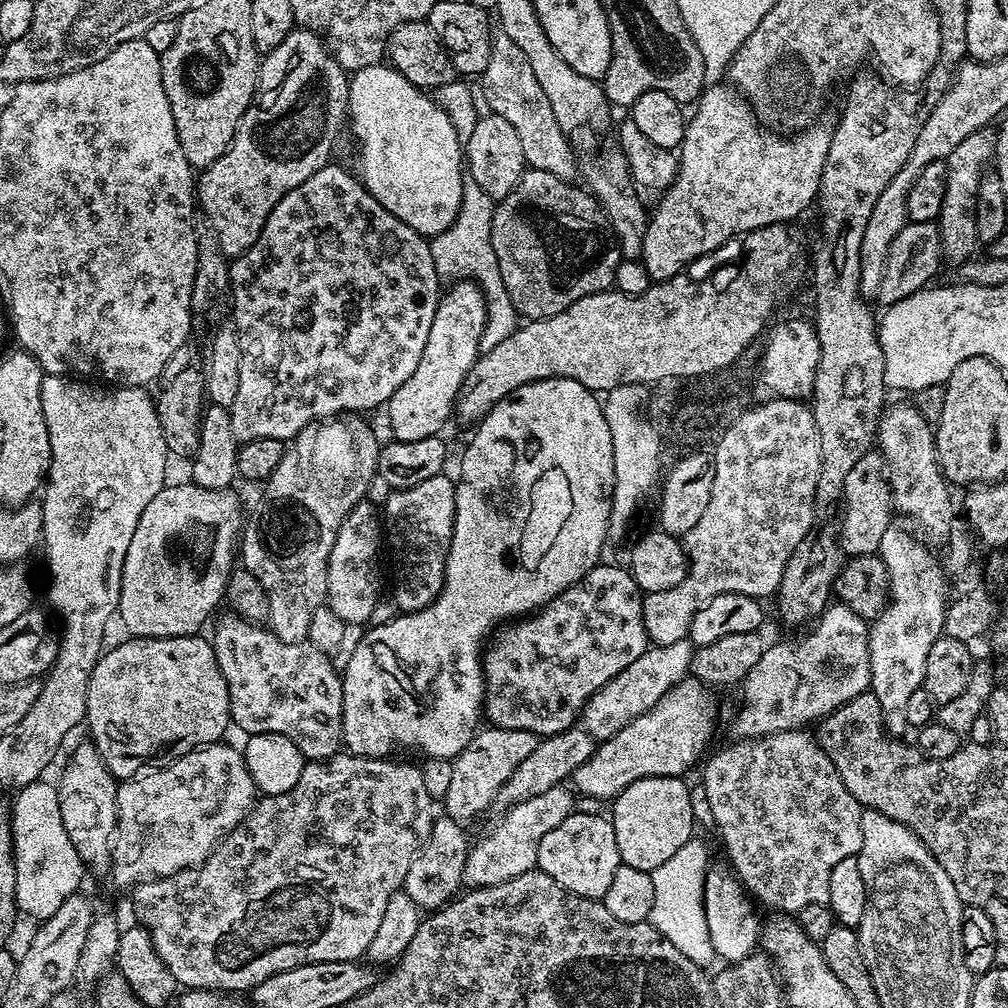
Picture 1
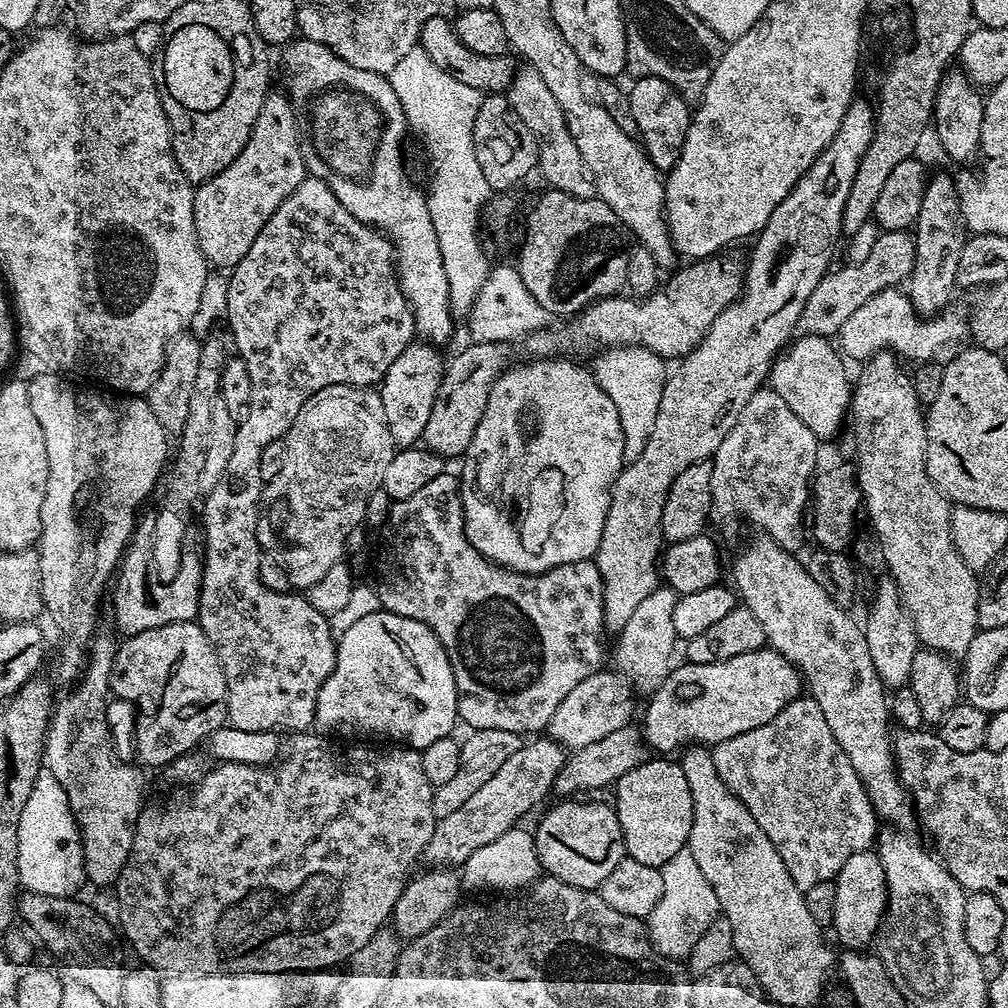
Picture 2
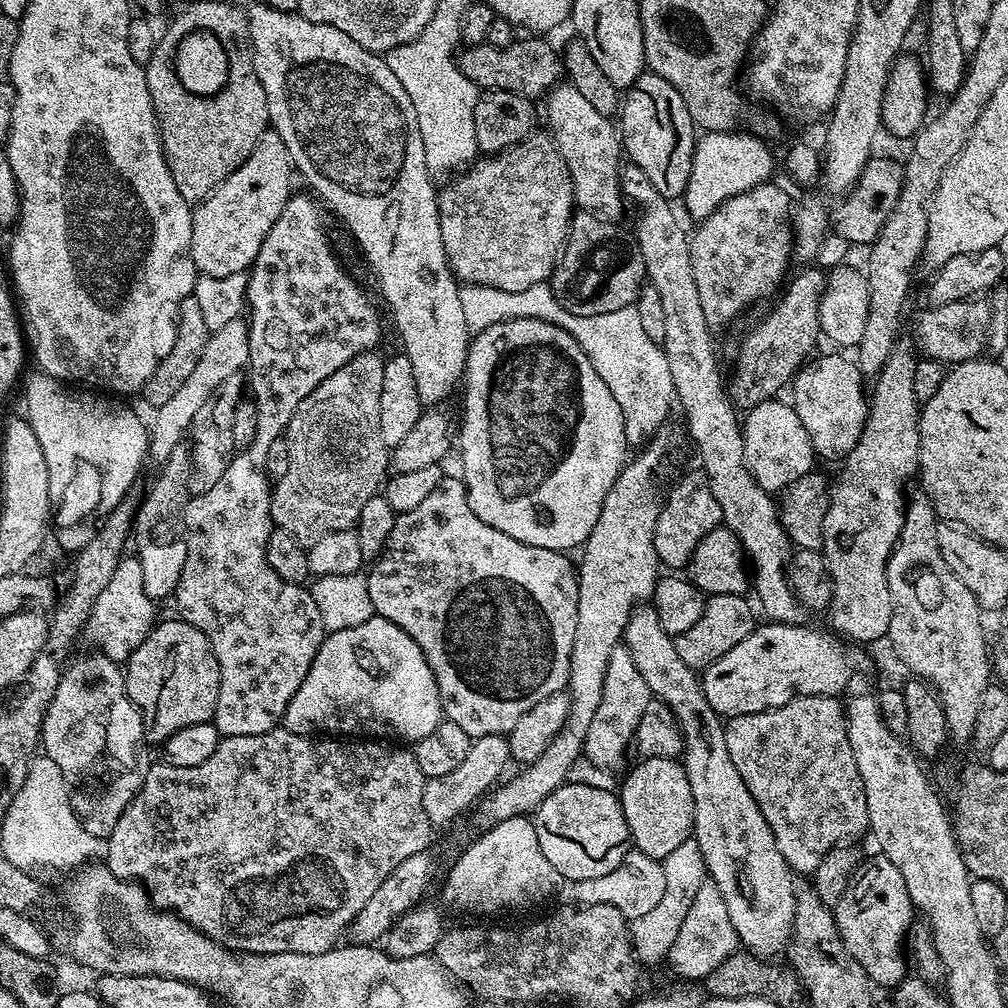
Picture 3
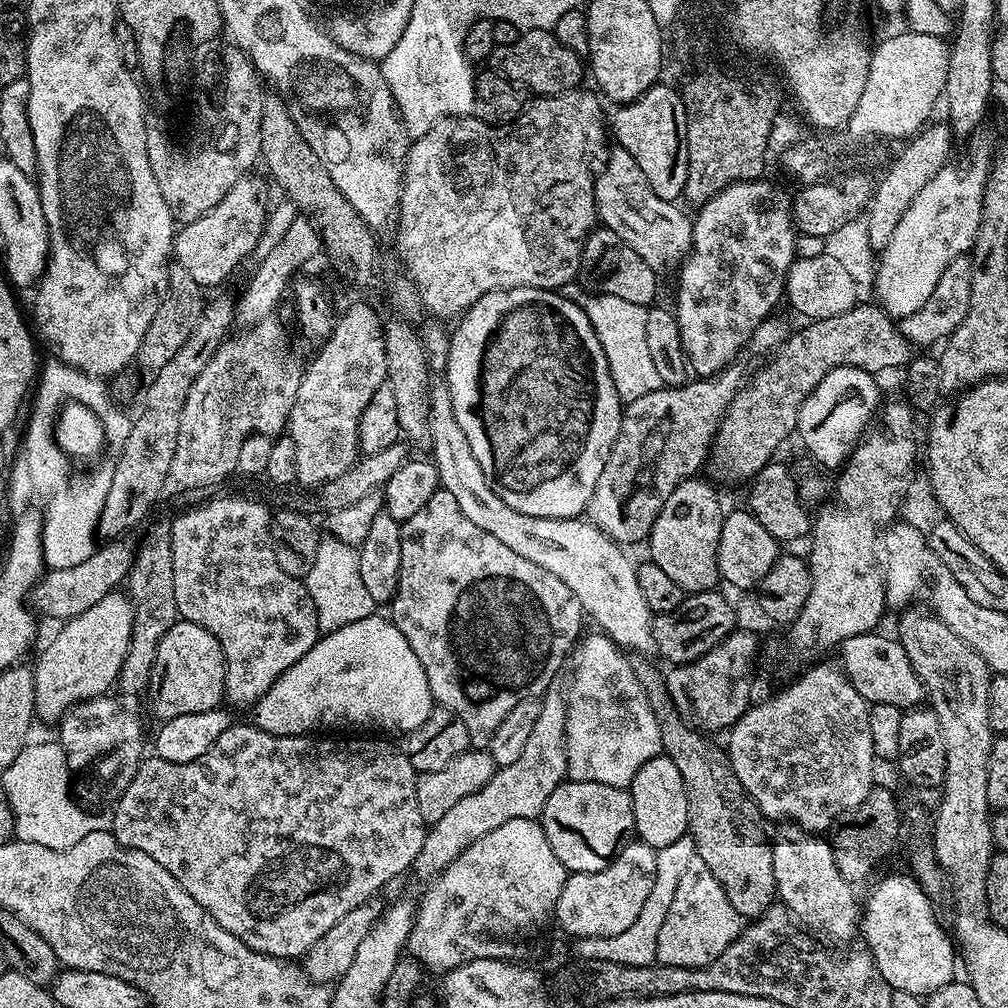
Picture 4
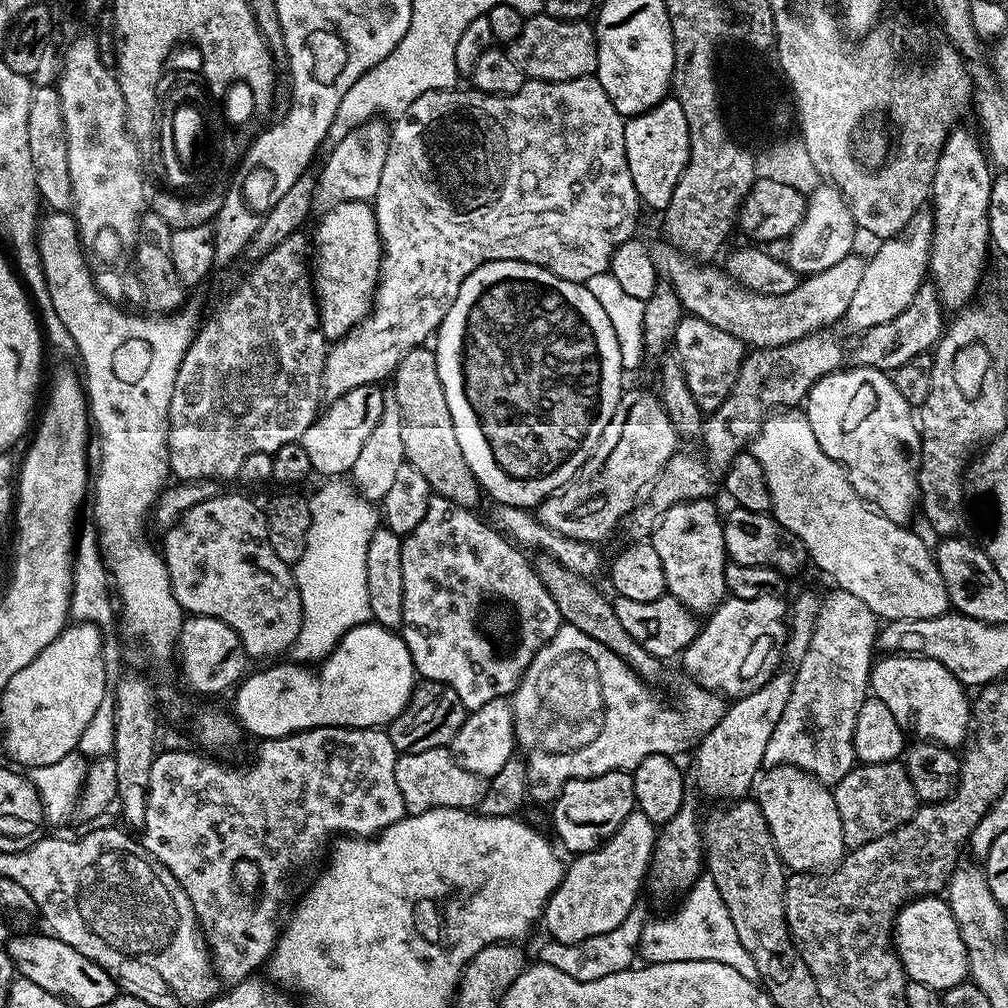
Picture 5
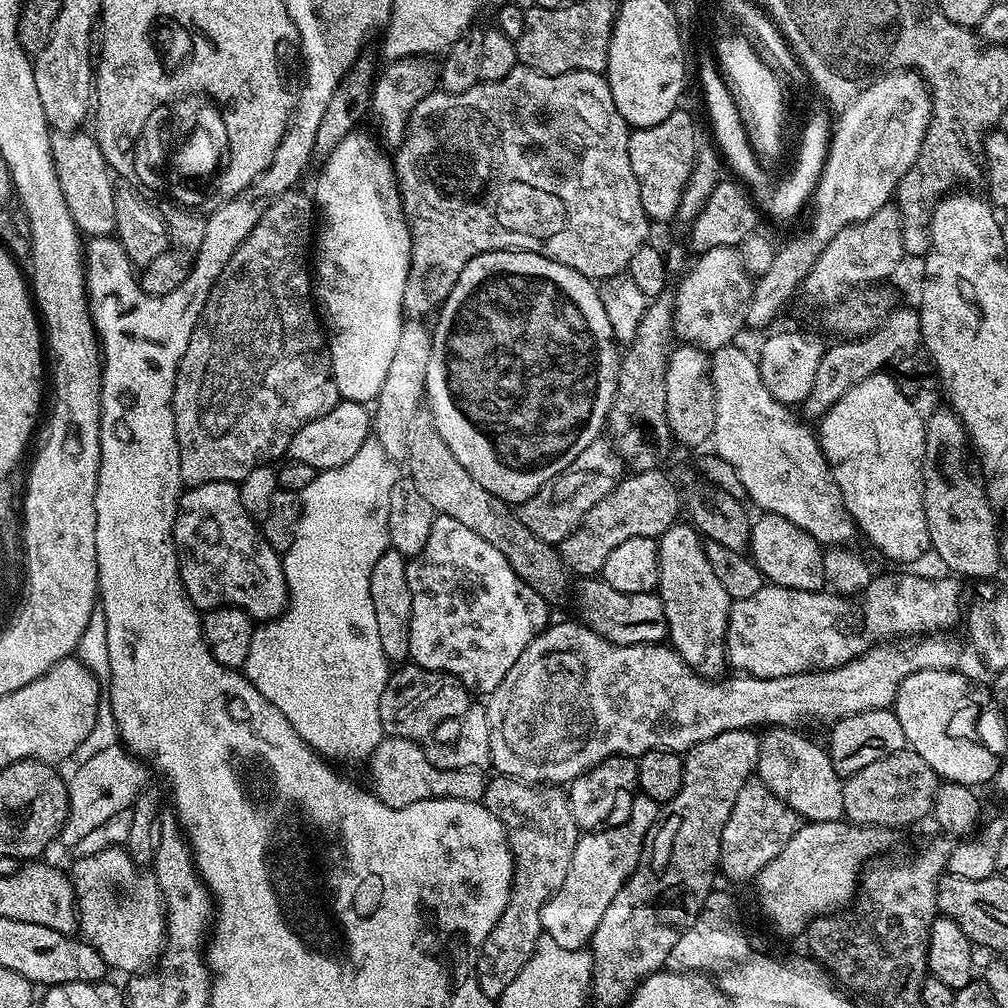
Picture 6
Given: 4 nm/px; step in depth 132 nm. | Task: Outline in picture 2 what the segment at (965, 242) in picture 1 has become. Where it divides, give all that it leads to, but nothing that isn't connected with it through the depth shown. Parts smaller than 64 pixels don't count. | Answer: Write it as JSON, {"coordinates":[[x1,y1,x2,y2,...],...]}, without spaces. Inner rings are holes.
{"coordinates":[[933,171,922,196,922,210,914,225,916,253,912,273,906,281,906,295,917,316,931,318,947,309,952,291,957,291,958,258,966,239,964,219,960,217,960,195,953,173]]}

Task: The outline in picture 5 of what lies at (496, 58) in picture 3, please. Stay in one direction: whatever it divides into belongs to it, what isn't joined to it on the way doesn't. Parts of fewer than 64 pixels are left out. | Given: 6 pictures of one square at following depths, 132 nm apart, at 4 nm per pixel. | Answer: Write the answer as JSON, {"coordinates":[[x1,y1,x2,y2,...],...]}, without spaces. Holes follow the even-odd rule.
{"coordinates":[[532,14,527,17,522,26,522,34,512,44,507,45,506,51,514,58,514,66,522,70,529,80,573,80,579,76,591,76,596,71,596,29,588,20,559,20,553,16]]}

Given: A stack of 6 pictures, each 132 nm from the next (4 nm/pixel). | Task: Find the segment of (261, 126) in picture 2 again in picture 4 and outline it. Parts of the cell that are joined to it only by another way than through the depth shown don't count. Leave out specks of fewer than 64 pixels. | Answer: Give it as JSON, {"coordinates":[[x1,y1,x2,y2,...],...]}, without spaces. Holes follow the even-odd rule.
{"coordinates":[[249,174,234,182,234,186,230,186,230,194,226,194,226,198,222,198,214,210,202,214,202,218,183,225,177,231,175,263,205,290,216,288,223,280,230,279,232,271,259,246,264,236,264,223,268,220,264,199,268,196,269,185,263,175,256,175]]}

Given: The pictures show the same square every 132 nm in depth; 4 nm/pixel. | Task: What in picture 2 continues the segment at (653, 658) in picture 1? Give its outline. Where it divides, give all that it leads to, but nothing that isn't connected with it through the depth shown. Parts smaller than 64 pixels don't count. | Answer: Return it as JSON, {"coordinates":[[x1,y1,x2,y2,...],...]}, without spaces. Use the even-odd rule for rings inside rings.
{"coordinates":[[601,670,590,678,582,678,582,682,578,682,578,686,574,686,574,690,570,690,566,698,562,698,558,710,554,710,554,718,550,718,546,732,565,750,575,750,597,742,619,727,628,726,633,719,631,718,633,689,619,671,611,671]]}

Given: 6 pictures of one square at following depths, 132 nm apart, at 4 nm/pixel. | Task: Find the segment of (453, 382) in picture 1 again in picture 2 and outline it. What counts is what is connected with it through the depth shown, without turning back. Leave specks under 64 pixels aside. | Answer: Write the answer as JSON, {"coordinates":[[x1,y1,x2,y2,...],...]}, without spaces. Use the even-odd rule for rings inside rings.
{"coordinates":[[413,342,409,344,398,358,386,370,384,379,378,385,382,398,382,410,386,410,386,426,394,438,397,446,412,446,423,437,426,430,426,421,430,419,430,410,434,410,434,398,438,398,438,386,444,377,445,357,440,357,441,349,427,342]]}

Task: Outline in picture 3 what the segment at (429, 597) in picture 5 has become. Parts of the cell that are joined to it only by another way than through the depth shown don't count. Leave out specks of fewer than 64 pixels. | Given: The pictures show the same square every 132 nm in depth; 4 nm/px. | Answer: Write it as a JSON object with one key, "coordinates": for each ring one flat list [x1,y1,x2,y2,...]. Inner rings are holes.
{"coordinates":[[446,474,434,486,432,493,414,510,406,510,397,515,394,528,386,538,380,556,367,569,370,602,375,615,394,622,414,642,418,642,418,650,426,658,432,671,434,682,438,682,440,695,440,711,450,722,462,726,470,737,503,736,522,719,522,714,530,710,530,706,538,706,542,698,550,698,550,694,563,692,568,687,570,674,570,650,574,646,574,626,578,626,578,568,568,561,569,557,562,552,555,552,542,546,526,546,526,542,518,542,518,538,510,538,510,534,502,534,502,530,494,530,494,526,486,526,474,510,470,510,468,490,459,475]]}

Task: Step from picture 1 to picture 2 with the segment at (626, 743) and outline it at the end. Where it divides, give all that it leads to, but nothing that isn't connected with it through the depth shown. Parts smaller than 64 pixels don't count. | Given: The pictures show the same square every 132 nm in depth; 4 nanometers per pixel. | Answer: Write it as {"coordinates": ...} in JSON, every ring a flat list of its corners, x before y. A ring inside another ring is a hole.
{"coordinates":[[771,646,722,662,678,664,658,691,651,693,652,701,644,712,643,741,656,754,672,754,681,746,715,746,726,742,726,738,754,730,754,726,766,726,774,714,802,692,800,671]]}

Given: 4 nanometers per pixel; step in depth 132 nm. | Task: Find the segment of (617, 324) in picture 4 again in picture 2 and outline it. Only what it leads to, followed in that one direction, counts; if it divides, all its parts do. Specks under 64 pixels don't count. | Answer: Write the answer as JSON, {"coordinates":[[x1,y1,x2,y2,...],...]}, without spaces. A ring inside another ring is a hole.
{"coordinates":[[623,345,602,352,592,372,618,409,619,422,623,430,623,450,627,461,642,454,650,433,654,430,655,415,665,388,668,368,663,357,654,354,649,348,640,345]]}

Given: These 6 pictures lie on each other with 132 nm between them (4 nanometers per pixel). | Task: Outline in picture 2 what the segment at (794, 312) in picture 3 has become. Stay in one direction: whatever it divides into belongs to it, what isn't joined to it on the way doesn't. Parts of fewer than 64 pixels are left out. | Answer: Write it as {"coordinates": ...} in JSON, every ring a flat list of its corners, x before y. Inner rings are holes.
{"coordinates":[[881,231,866,260,860,263,845,263,846,266,835,267,823,276,823,280,818,282,818,286,806,300,806,306,802,306,796,332,806,336,835,337,842,322,846,322,846,318,850,318,850,314,854,314,858,306,862,306,880,292,907,281,913,270,915,253,915,239,909,231]]}

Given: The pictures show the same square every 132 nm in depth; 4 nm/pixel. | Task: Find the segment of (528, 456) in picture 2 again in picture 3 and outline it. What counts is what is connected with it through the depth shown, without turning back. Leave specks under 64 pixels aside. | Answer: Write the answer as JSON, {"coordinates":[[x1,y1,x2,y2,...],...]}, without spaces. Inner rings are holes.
{"coordinates":[[530,317,498,322,471,337,468,361,464,367,462,392,463,388,464,421,461,424,459,421,458,424,458,452,460,448,460,464,464,467,462,479,468,490,470,510,474,510,474,514,478,514,478,518,482,518,486,526,494,526,494,530,502,530,502,534,510,534,510,538,518,538,518,542,526,542,526,546,542,546,562,553,567,553,568,548,579,549,590,530,594,530,594,522,598,522,598,514,602,514,602,502,610,486,614,486,630,452,626,430,623,429,622,410,619,409,619,404,614,400,609,387,595,372,582,346,567,327,559,323]]}

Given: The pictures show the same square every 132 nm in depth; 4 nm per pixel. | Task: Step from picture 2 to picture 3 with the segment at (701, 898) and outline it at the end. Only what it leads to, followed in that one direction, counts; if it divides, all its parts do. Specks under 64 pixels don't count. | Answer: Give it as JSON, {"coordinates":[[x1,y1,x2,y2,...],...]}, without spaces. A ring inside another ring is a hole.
{"coordinates":[[695,838,682,842,663,860,666,874,666,890,654,910,642,914,637,920,631,921,632,947,636,950,636,958,641,965,656,964,667,957,670,946,674,946,674,938,678,938,678,930,682,930,682,921,690,911,690,902,694,902,694,894,698,894,698,886,706,882,702,850,698,850]]}

